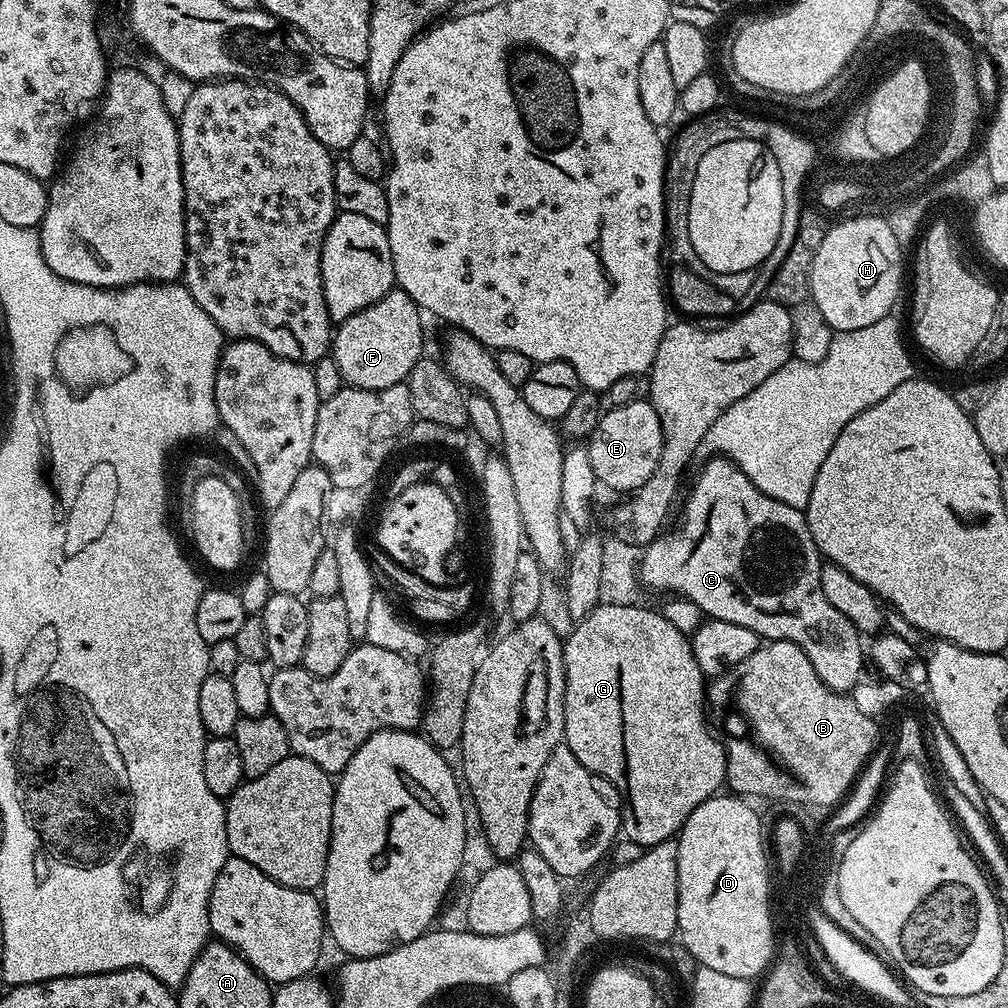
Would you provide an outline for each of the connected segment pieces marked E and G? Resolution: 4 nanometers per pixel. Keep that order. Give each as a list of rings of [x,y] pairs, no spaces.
[[[644,398],[632,400],[621,408],[612,408],[609,412],[607,409],[596,423],[592,435],[587,437],[586,447],[590,454],[590,466],[594,466],[594,474],[603,487],[605,484],[616,492],[635,493],[646,482],[646,478],[654,474],[654,466],[658,466],[658,458],[662,454],[662,426],[658,422],[658,414]]]
[[[639,603],[626,605],[599,604],[586,619],[575,625],[564,645],[564,738],[563,743],[586,766],[593,776],[601,781],[609,780],[620,791],[622,801],[622,832],[625,837],[638,842],[645,848],[652,848],[673,839],[681,826],[694,814],[702,802],[717,795],[725,787],[728,775],[728,754],[722,740],[708,729],[708,720],[704,717],[704,700],[706,704],[706,677],[692,653],[689,637],[683,634],[673,623],[668,622],[656,608],[639,608]]]

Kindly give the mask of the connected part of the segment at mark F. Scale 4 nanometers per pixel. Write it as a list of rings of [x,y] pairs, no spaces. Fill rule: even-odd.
[[[393,290],[387,292],[378,302],[358,310],[350,318],[339,321],[330,345],[330,355],[334,362],[338,362],[341,381],[347,387],[362,390],[386,390],[395,384],[405,383],[414,370],[414,366],[425,355],[424,352],[424,324],[420,321],[422,310],[410,298],[410,294]]]

